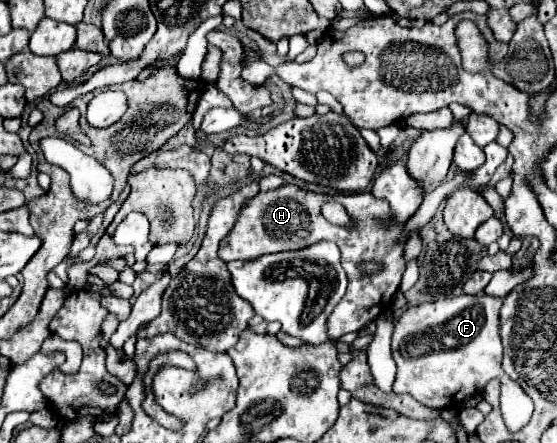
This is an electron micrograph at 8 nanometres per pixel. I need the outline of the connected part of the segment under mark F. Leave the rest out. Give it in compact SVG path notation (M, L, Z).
M458 295L438 299L434 303L422 303L408 307L400 319L394 321L392 357L398 365L394 393L408 393L430 409L456 407L466 397L482 393L488 381L502 379L502 341L500 341L500 307L502 297L492 295Z

